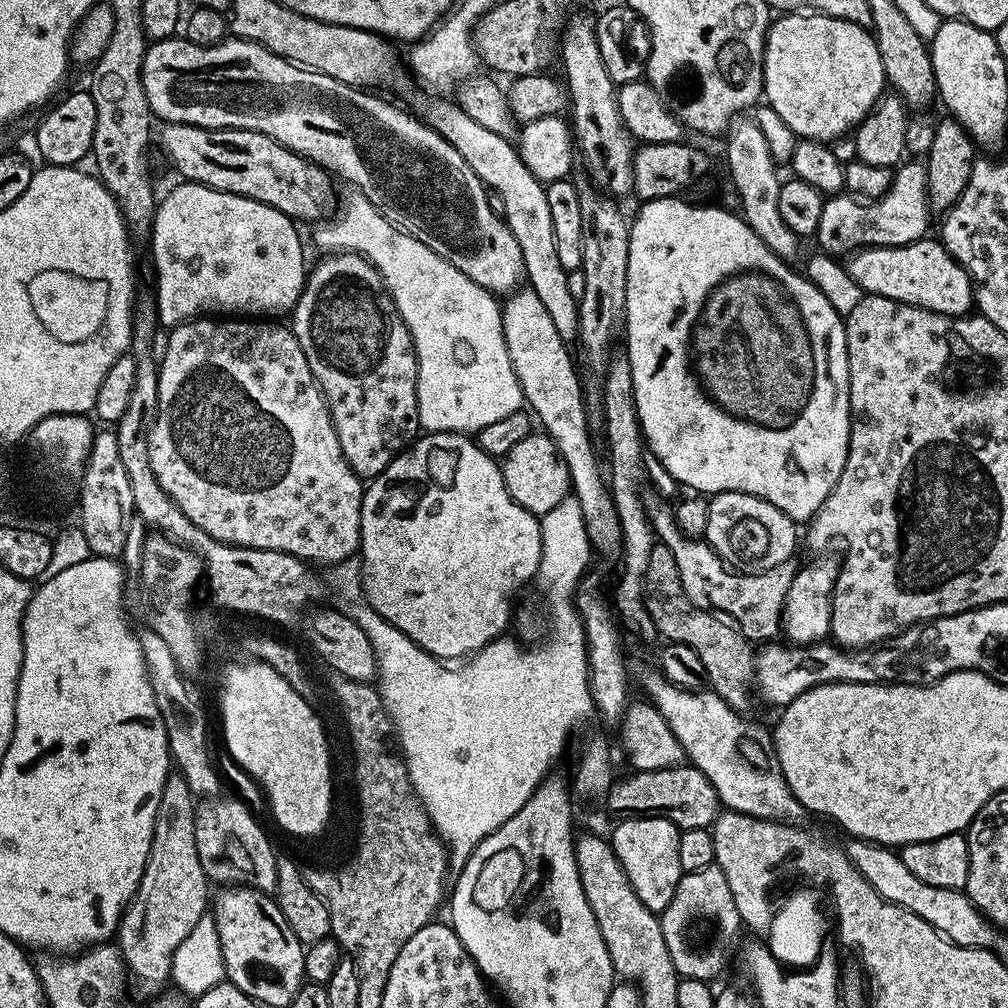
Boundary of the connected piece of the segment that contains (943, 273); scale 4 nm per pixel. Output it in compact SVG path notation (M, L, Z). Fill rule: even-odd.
M925 238L893 248L862 248L851 253L847 260L849 277L869 296L885 296L944 316L962 316L973 307L968 271L956 263L939 239Z

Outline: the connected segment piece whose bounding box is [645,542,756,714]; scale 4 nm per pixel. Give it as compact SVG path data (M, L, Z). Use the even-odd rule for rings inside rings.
M656 542L650 550L649 566L646 569L646 603L652 615L657 633L665 641L685 644L702 658L706 666L708 688L721 700L725 700L737 712L747 713L748 703L754 700L756 679L756 653L753 641L747 640L735 624L717 614L713 609L696 604L684 591L682 578L678 574L678 562L665 544Z

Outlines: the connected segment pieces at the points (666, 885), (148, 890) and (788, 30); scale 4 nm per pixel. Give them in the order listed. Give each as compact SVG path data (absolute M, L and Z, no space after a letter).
M633 816L619 821L620 825L610 835L610 843L614 854L618 854L618 862L622 862L622 870L626 870L626 878L630 878L630 886L634 886L634 894L642 898L642 902L651 912L657 914L670 906L670 898L674 898L674 890L682 875L678 862L678 838L681 829L674 826L666 818L650 818L649 816Z
M179 774L169 775L166 786L162 790L162 802L158 802L158 814L154 818L154 838L150 842L150 858L146 858L146 870L142 874L142 882L138 882L138 890L134 894L132 901L128 903L124 910L124 915L120 918L120 927L118 929L118 947L120 954L124 958L124 965L127 966L131 979L137 980L140 984L145 984L148 988L156 988L159 984L168 984L172 974L172 959L178 950L178 946L182 946L182 942L186 942L186 938L190 934L190 930L194 930L194 926L198 926L198 922L206 915L210 908L210 896L208 900L208 887L210 881L206 873L202 870L202 862L198 858L198 842L195 838L195 814L198 807L197 801L192 795L190 786L186 786L186 778L182 778Z
M784 14L781 20L773 19L768 25L768 35L764 42L764 55L762 57L762 69L764 72L764 91L762 93L766 104L777 112L786 126L795 133L797 137L806 140L819 140L821 142L832 142L835 136L843 132L851 133L856 125L871 112L877 100L885 93L886 81L882 60L879 58L879 48L876 45L876 37L870 34L869 29L863 24L855 24L849 20L839 20L833 16L822 16L819 14Z

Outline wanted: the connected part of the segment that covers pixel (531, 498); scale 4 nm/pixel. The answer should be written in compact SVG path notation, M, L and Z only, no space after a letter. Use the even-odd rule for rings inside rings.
M531 434L522 438L512 450L502 458L504 482L508 491L507 499L522 506L525 512L536 518L547 517L554 506L563 504L570 496L570 481L566 462L556 452L549 436Z

